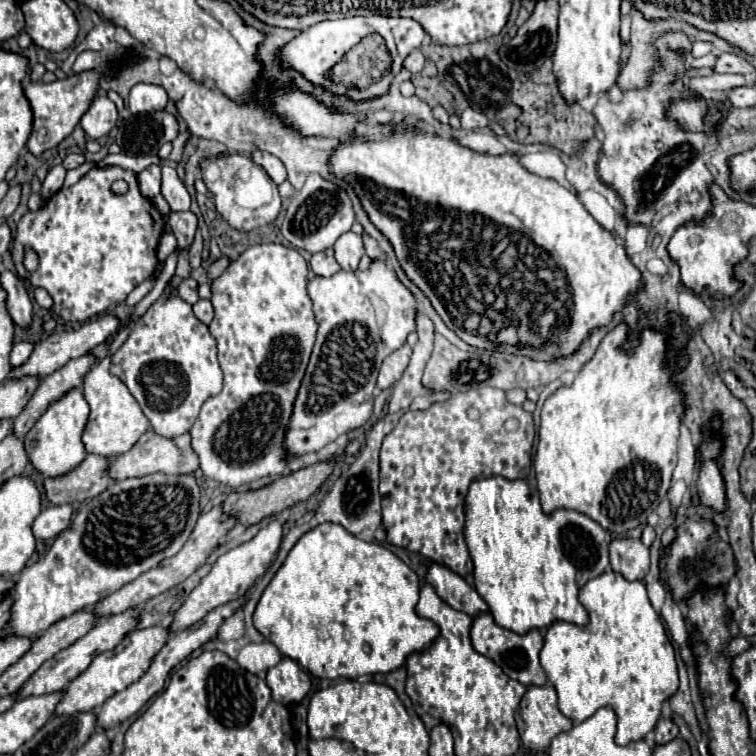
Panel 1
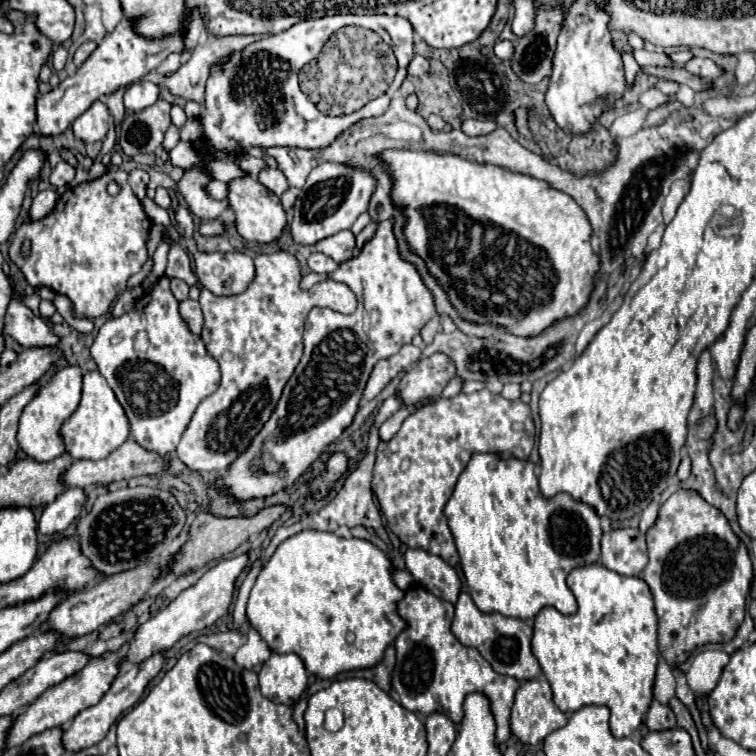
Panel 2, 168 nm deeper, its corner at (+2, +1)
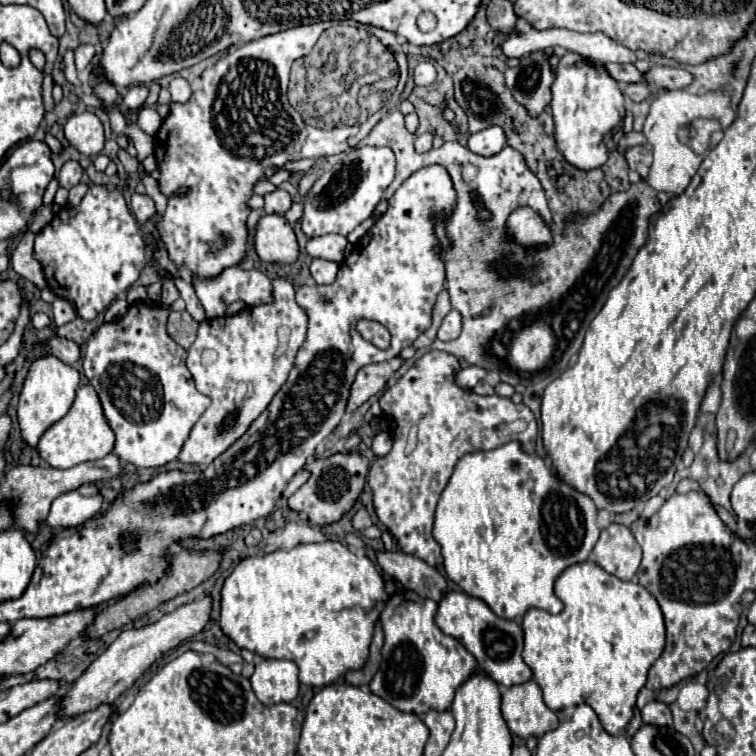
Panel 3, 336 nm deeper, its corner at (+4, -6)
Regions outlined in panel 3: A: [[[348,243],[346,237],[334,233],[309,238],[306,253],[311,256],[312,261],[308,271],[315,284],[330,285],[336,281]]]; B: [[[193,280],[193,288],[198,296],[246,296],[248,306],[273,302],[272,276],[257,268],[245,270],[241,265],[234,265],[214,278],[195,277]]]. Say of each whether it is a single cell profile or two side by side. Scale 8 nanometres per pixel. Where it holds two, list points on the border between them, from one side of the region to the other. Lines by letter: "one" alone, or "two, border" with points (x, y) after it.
A: two, border (312, 260), (315, 257), (322, 257), (339, 263)
B: one

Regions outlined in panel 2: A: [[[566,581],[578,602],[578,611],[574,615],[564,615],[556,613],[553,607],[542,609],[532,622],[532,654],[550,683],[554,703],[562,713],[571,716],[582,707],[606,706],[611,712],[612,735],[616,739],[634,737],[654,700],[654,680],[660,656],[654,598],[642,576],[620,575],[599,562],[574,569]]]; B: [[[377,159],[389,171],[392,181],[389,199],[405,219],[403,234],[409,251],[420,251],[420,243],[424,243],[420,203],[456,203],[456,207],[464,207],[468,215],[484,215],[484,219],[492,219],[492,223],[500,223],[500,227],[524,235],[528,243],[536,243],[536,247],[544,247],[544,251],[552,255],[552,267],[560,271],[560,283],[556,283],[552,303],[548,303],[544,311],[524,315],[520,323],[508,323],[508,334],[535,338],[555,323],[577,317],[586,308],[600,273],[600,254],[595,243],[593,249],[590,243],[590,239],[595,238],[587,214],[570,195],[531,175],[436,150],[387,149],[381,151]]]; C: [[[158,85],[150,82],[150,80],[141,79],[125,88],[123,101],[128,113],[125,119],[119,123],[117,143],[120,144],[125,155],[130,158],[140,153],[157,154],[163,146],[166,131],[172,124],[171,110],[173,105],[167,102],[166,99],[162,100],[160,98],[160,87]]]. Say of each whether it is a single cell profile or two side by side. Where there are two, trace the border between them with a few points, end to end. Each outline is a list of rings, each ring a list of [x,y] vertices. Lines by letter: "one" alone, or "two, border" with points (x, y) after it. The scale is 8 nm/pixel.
A: one
B: one
C: two, border (159, 98), (142, 110), (128, 112)

